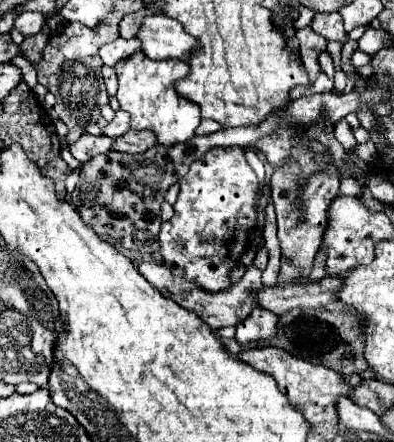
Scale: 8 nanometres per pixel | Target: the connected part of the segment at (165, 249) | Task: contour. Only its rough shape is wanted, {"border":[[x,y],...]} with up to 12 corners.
{"border":[[243,148],[181,178],[165,266],[209,294],[251,244],[259,180]]}

